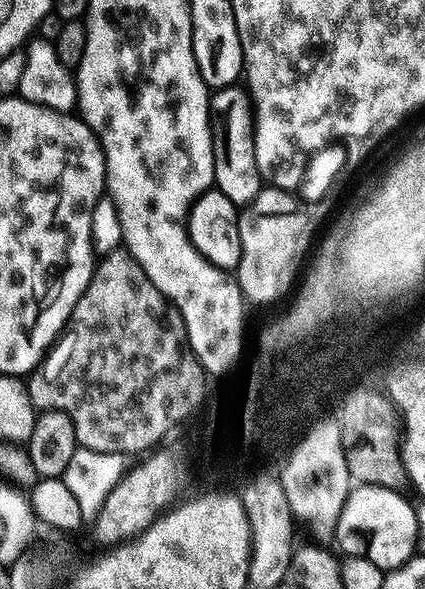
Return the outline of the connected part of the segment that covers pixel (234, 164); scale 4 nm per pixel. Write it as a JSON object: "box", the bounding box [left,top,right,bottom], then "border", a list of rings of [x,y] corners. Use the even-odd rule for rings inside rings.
{"box":[208,86,262,206],"border":[[[240,86],[217,88],[211,93],[208,115],[212,125],[215,191],[226,194],[226,198],[230,198],[230,202],[237,206],[249,204],[262,187],[262,177],[256,165],[252,97]]]}

